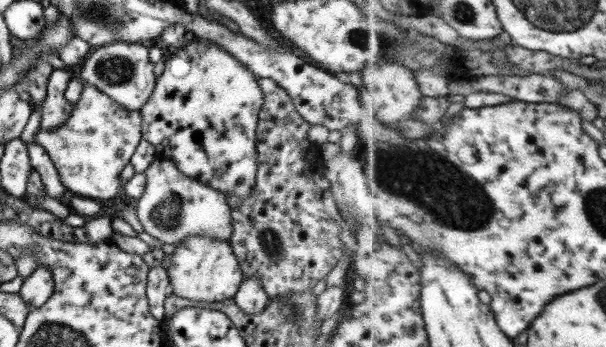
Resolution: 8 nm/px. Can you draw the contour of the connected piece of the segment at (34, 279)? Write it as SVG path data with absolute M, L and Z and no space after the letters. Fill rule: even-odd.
M38 266L30 276L24 279L19 293L28 308L38 309L47 303L47 299L54 291L52 272L45 267Z

